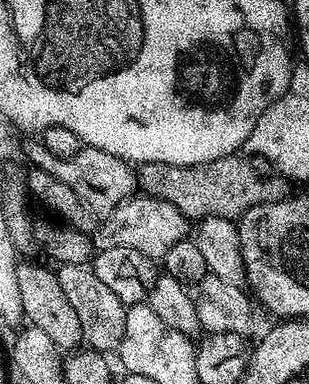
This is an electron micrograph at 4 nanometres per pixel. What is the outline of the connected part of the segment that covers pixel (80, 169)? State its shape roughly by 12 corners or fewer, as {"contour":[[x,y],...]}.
{"contour":[[43,141],[24,154],[70,184],[96,216],[138,190],[129,163],[93,146],[55,158]]}

